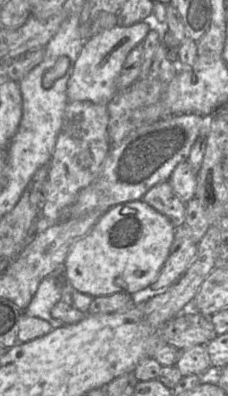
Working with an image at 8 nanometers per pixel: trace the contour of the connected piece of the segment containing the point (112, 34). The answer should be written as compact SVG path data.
M140 21L131 26L116 25L88 38L67 84L68 101L91 101L107 105L118 92L117 80L126 57L137 45L143 43L149 31L150 26Z

